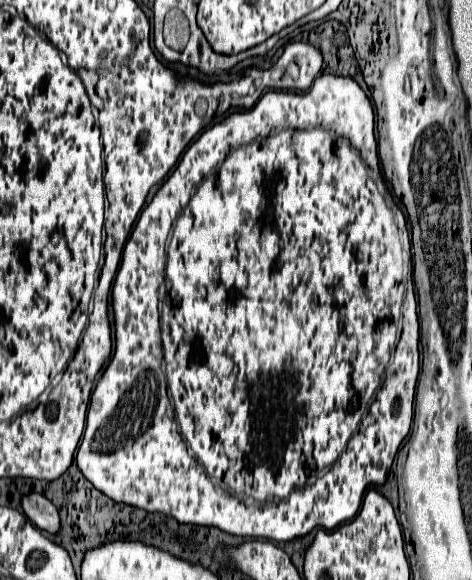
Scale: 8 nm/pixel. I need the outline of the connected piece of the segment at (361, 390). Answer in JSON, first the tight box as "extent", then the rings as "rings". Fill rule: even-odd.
{"extent":[77,74,422,542],"rings":[[[321,74],[317,76],[317,80],[307,92],[299,92],[299,94],[269,90],[255,102],[253,108],[245,112],[233,112],[225,120],[209,126],[185,150],[173,174],[163,182],[163,186],[157,190],[149,206],[141,212],[125,244],[121,266],[111,290],[111,306],[113,306],[113,322],[115,322],[115,352],[91,394],[91,402],[87,410],[89,422],[83,432],[83,444],[77,450],[77,466],[81,474],[99,492],[109,496],[113,502],[129,504],[147,512],[173,516],[181,524],[215,526],[235,536],[289,542],[289,540],[307,536],[315,528],[333,530],[339,524],[355,518],[365,490],[369,486],[385,484],[391,464],[413,426],[415,395],[422,356],[418,298],[417,294],[405,292],[405,276],[403,276],[403,250],[401,250],[399,232],[407,232],[405,216],[401,210],[393,210],[395,212],[393,216],[391,208],[387,206],[383,198],[383,194],[389,196],[389,186],[379,168],[373,120],[375,120],[375,112],[373,112],[371,100],[361,90],[361,86],[349,76]],[[369,168],[371,168],[371,174],[377,178],[383,194],[377,190],[377,184],[371,178]],[[169,232],[171,232],[171,240],[167,244],[167,260],[165,260],[165,240]],[[163,278],[165,278],[165,296],[159,300],[159,286],[163,284]],[[401,318],[403,318],[403,332],[401,332],[401,338],[397,338],[397,322]],[[159,320],[161,320],[163,352],[159,344]],[[275,352],[277,354],[281,352],[287,364],[279,364],[279,362],[275,364]],[[211,478],[225,484],[231,492],[225,486],[221,488],[213,484]]]}

